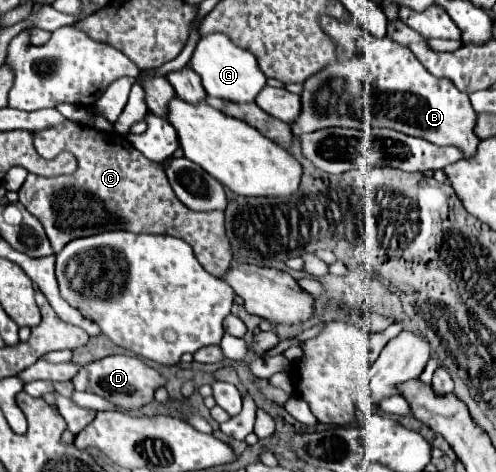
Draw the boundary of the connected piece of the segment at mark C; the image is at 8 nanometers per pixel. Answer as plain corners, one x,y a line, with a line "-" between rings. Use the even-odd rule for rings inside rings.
66,121
58,127
34,133
34,147
38,155
52,157
68,151
78,161
78,169
72,175
28,175
18,191
20,203
44,225
56,253
60,253
62,245
72,239
90,237
110,229
126,229
132,233
162,233
178,237
192,245
198,263
210,275
224,277
228,271
232,247
226,237
224,213
194,213
186,209
178,197
174,197
166,173
134,149
126,137
118,137
118,133
100,133
92,127

